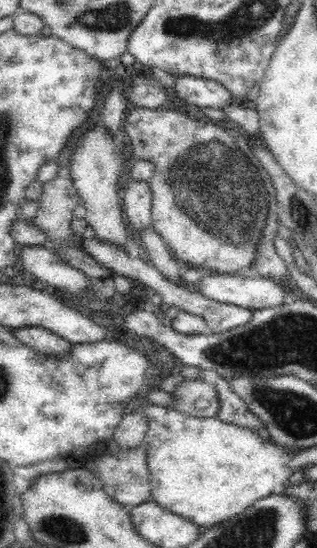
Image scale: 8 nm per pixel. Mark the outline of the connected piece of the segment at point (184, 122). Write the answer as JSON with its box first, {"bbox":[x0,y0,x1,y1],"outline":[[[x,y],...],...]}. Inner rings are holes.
{"bbox":[122,106,268,275],"outline":[[[130,106],[123,119],[122,131],[130,136],[132,142],[132,155],[136,159],[152,161],[156,165],[156,170],[152,178],[150,178],[150,190],[152,191],[152,206],[151,217],[152,226],[156,233],[162,238],[165,245],[169,248],[172,254],[180,261],[204,270],[206,273],[219,273],[228,275],[250,274],[250,266],[256,260],[256,250],[258,243],[263,240],[264,226],[266,226],[266,218],[268,218],[268,194],[264,190],[264,182],[260,178],[260,173],[256,170],[256,166],[252,166],[252,162],[242,154],[240,150],[240,142],[236,140],[236,136],[230,132],[232,128],[224,128],[224,124],[218,122],[204,122],[197,117],[181,110],[172,110],[166,108],[140,108],[139,106]]]}

